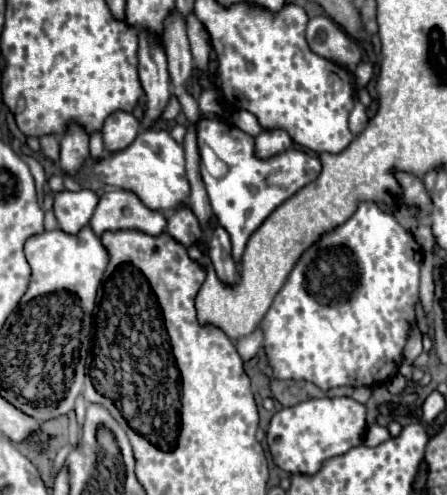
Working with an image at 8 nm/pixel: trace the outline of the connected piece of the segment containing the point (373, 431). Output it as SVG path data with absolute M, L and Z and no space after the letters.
M369 424L367 426L367 432L365 432L365 438L363 438L363 444L365 446L377 446L385 440L389 440L391 434L385 426L379 426L379 424Z

